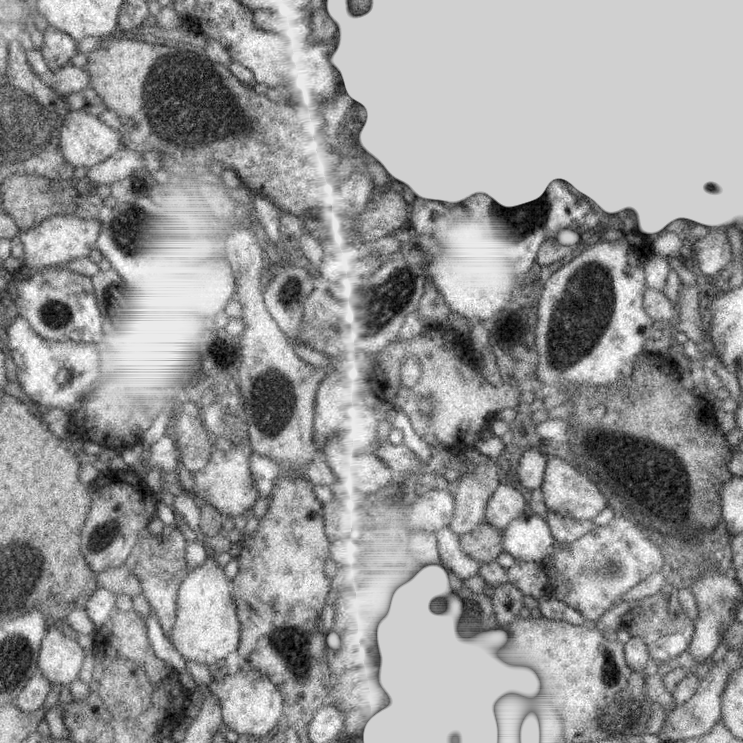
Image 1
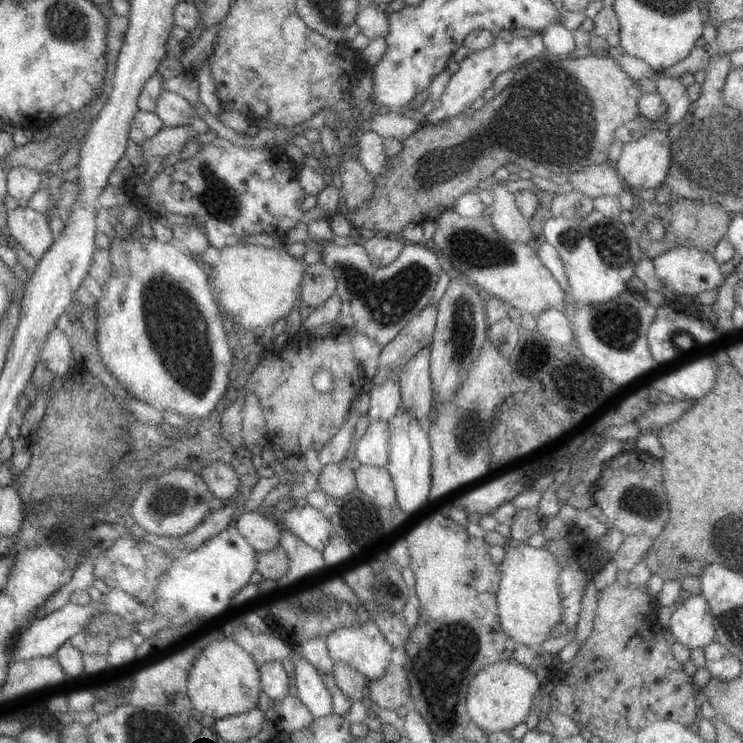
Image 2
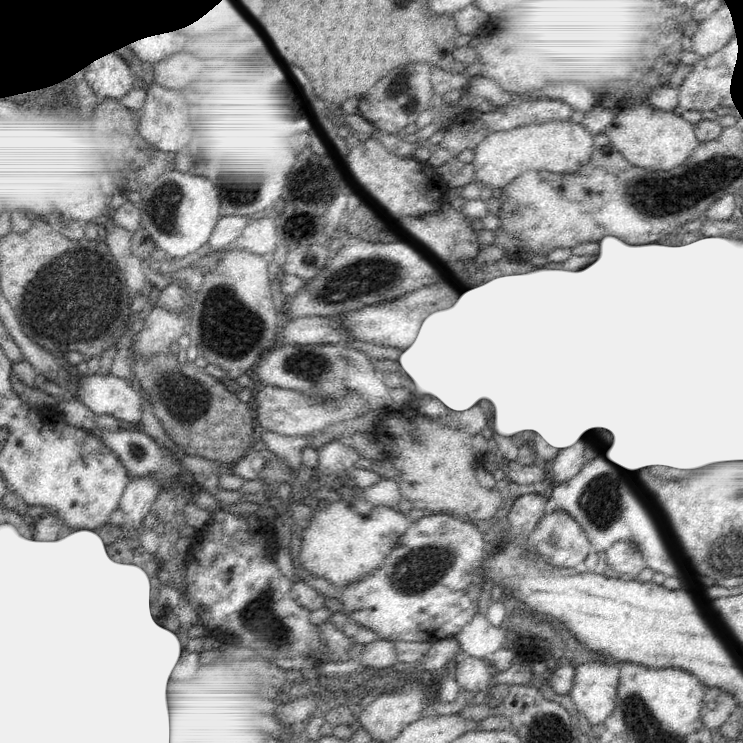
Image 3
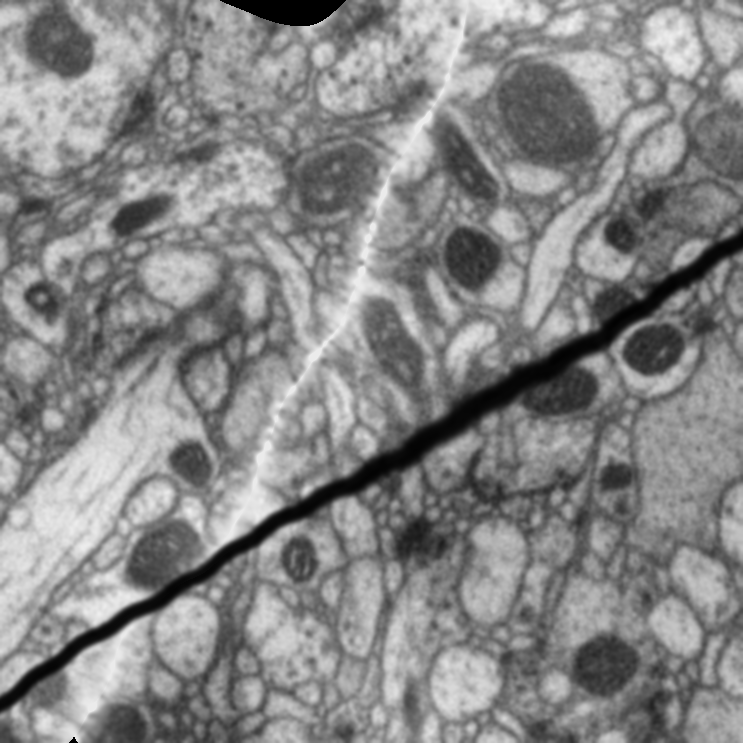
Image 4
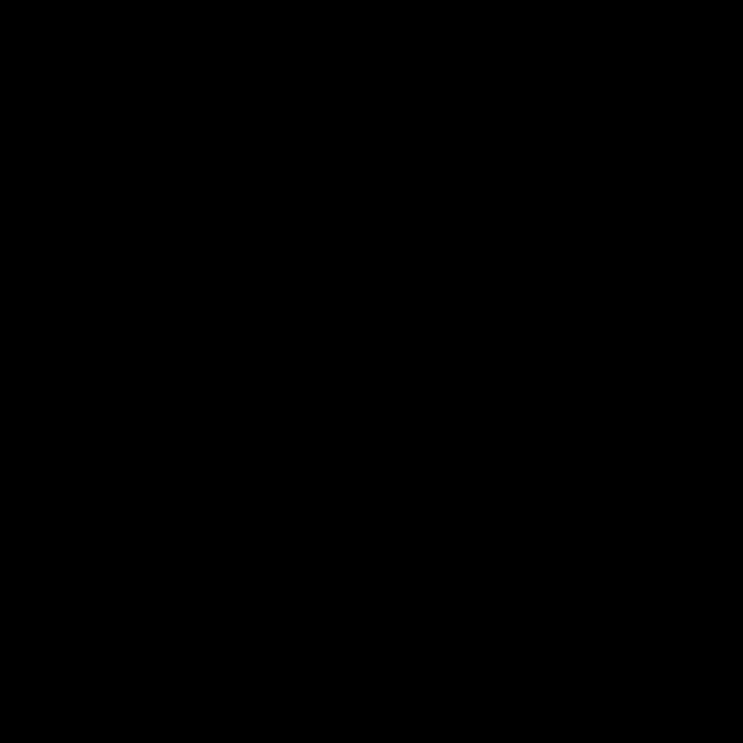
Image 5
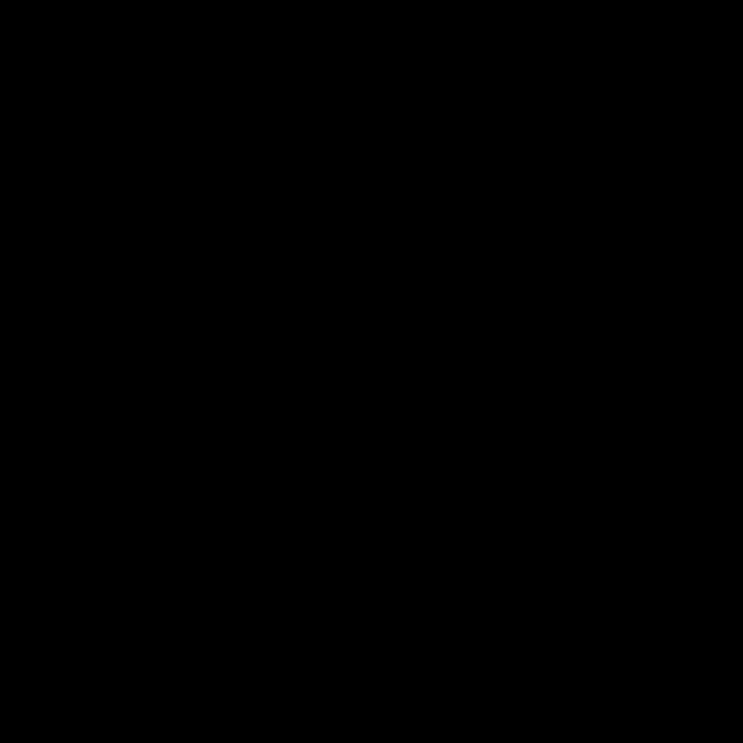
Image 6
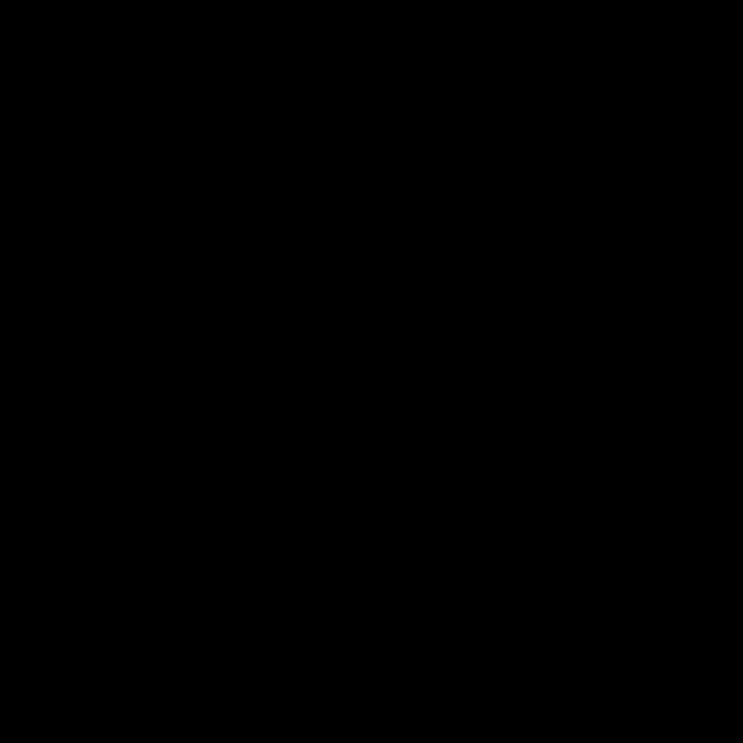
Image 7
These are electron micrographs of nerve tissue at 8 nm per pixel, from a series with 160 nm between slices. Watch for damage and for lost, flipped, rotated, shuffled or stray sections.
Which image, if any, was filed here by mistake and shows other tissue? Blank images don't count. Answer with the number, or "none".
none

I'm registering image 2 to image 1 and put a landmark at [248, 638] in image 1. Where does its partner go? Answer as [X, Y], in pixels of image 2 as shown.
[500, 633]

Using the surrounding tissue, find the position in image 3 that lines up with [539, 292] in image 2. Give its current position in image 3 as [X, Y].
[245, 247]

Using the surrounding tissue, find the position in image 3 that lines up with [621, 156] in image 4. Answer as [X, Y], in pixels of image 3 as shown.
[91, 227]

